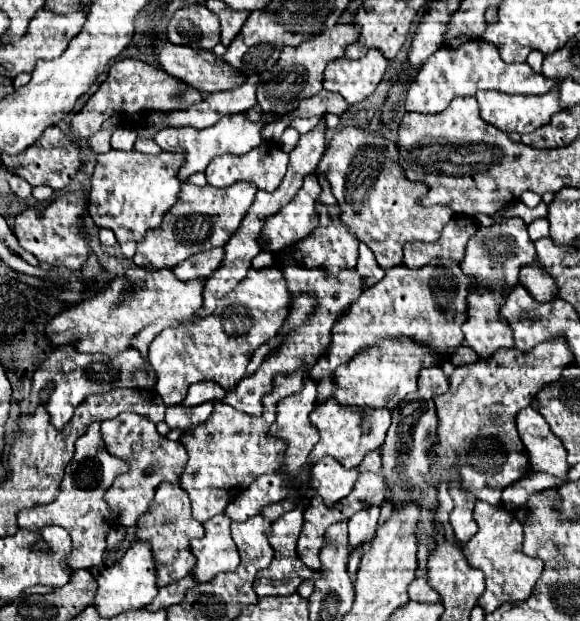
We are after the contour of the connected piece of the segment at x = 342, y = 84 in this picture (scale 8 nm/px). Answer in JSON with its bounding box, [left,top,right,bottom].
[324,49,388,105]

